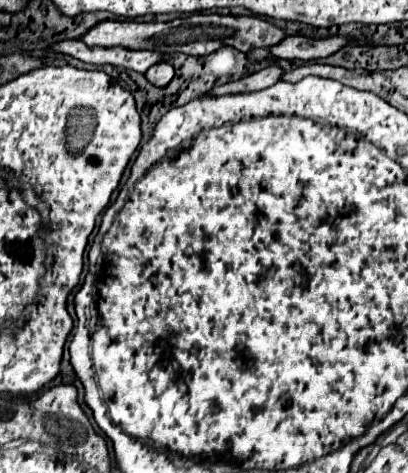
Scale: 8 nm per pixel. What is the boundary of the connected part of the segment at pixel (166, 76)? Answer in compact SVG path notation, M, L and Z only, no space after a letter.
M160 62L160 64L152 66L152 68L148 68L148 72L146 72L148 82L154 84L154 86L158 86L158 88L168 86L168 82L172 80L172 76L174 76L174 68L168 62Z

